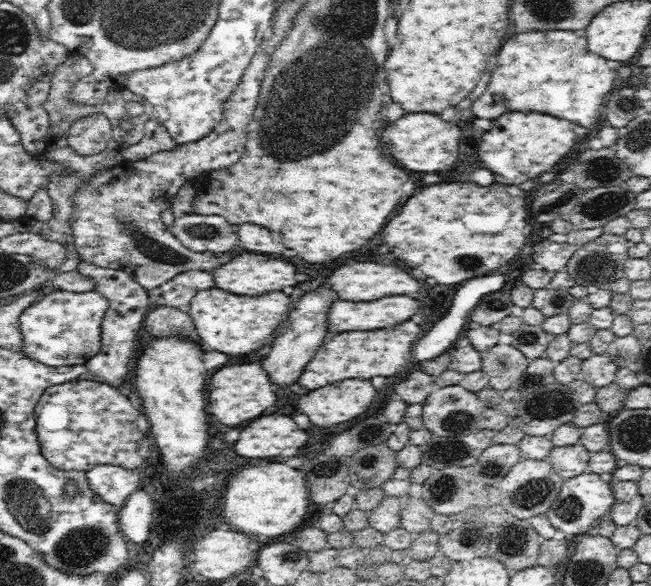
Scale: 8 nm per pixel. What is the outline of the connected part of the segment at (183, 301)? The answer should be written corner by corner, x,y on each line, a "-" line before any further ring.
189,270
176,274
172,280
147,291
156,307
166,305
179,309
187,309
195,294
202,288
214,286
211,272

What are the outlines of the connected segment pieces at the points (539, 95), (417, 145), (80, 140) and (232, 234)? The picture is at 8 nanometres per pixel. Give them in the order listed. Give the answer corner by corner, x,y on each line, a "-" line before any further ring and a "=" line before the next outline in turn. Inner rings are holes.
550,30
516,34
498,52
498,66
484,94
472,104
478,118
494,120
512,110
536,110
590,128
600,118
600,104
612,90
614,70
586,48
584,30
=
420,112
420,114
406,114
396,124
388,126
384,134
380,134
380,142
384,142
384,150
388,150
400,164
416,172
438,172
444,166
456,162
458,154
458,140
460,128
454,124
444,122
436,114
=
89,114
70,125
67,145
80,156
92,156
105,150
112,135
111,122
105,114
=
186,213
175,217
167,229
192,252
228,252
238,242
236,226
222,215

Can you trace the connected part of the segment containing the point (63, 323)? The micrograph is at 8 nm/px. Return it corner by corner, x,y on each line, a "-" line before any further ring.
57,289
22,311
19,317
19,331
23,338
21,350
28,358
36,359
46,366
74,366
76,363
86,365
101,349
101,322
107,308
108,301
95,290
78,294

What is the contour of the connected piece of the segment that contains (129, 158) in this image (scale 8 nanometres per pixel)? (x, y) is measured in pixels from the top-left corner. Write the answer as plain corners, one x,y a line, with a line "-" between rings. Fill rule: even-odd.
153,116
145,122
145,133
138,144
130,146
123,151
124,161
135,165
143,158
149,157
151,154
173,150
178,145
173,142
168,131

